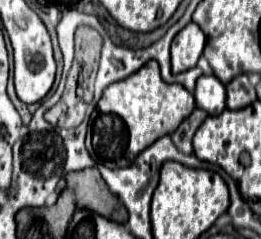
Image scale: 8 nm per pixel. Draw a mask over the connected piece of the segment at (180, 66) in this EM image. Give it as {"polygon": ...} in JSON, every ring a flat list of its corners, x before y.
{"polygon":[[188,23,176,37,172,43,172,71,174,73,182,73,192,69,202,51,204,51,204,43,206,43,206,35,202,33,202,29,196,23]]}

